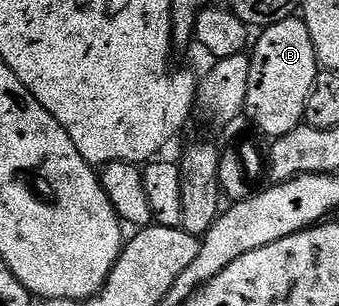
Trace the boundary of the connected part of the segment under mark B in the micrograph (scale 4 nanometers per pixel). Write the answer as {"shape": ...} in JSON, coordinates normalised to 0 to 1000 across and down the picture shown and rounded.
{"shape":[[[888,56],[817,69],[773,92],[735,167],[735,278],[723,304],[723,376],[764,428],[796,448],[853,435],[894,402],[912,291],[947,229],[923,160],[923,121]]]}

